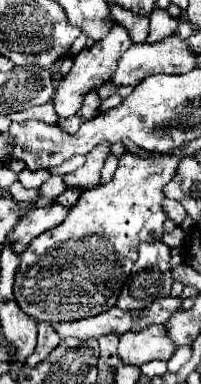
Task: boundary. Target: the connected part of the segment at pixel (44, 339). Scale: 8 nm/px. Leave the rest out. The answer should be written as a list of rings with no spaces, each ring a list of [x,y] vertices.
[[[40,322],[38,324],[38,344],[36,344],[36,350],[28,356],[26,366],[38,366],[40,362],[44,362],[44,358],[48,358],[50,350],[54,350],[58,346],[58,342],[60,342],[60,338],[52,330],[52,326],[48,322]]]

